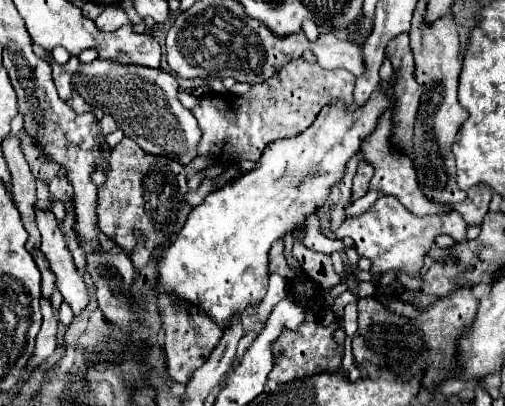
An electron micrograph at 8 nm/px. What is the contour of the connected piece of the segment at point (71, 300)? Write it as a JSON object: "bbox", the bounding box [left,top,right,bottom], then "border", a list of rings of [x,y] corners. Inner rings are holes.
{"bbox":[36,211,88,315],"border":[[[36,211],[36,223],[42,233],[42,253],[50,261],[50,269],[56,273],[56,285],[64,301],[72,307],[74,315],[80,315],[88,307],[88,289],[78,273],[64,235],[56,223],[52,211]]]}

